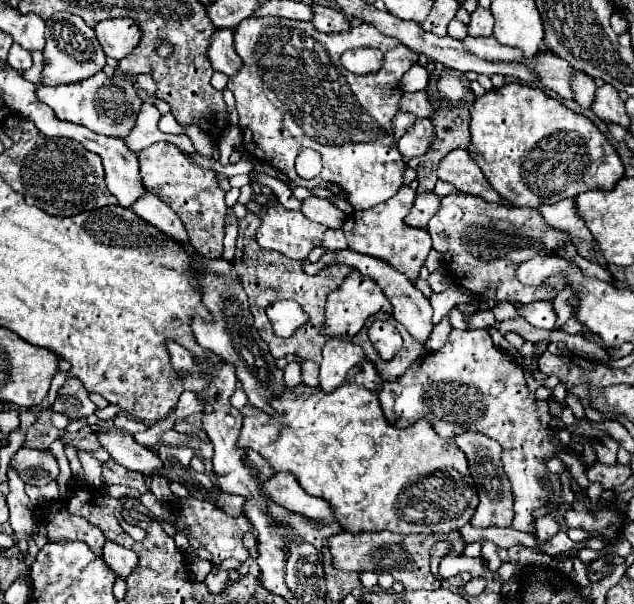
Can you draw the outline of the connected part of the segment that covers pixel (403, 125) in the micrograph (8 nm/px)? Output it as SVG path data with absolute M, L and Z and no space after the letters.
M399 111L397 115L395 115L395 119L392 121L393 131L395 131L395 137L399 137L399 135L403 135L411 125L415 123L415 117L411 115L411 113L403 113L403 111Z

